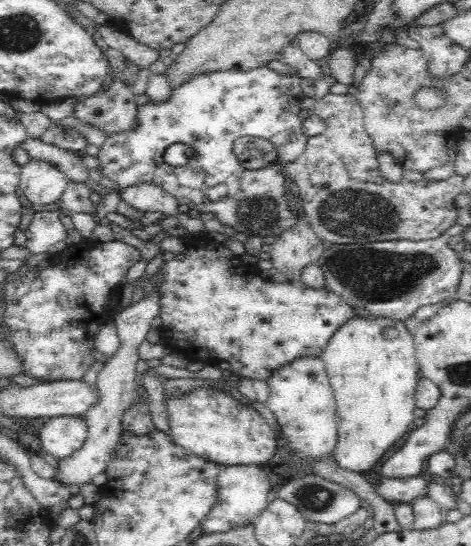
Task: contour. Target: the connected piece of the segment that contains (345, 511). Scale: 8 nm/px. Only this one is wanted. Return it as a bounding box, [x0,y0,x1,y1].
[278,472,362,526]

